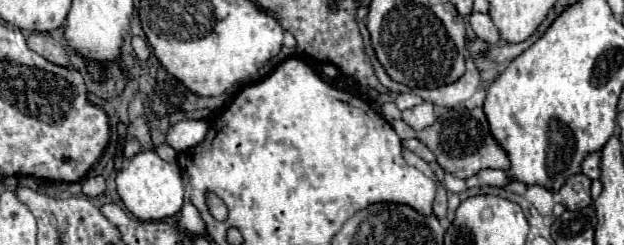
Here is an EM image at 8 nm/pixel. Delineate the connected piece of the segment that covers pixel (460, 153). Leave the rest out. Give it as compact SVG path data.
M455 107L445 111L441 117L437 117L437 121L423 129L423 131L415 131L411 129L405 121L397 119L391 121L391 127L397 131L397 135L401 139L409 139L409 137L417 137L419 141L423 141L433 155L437 157L437 163L447 171L453 173L455 177L471 177L481 169L509 169L509 157L507 153L501 149L501 145L495 141L495 137L489 131L489 123L487 117L483 113L481 107L475 109L465 109L465 107Z

